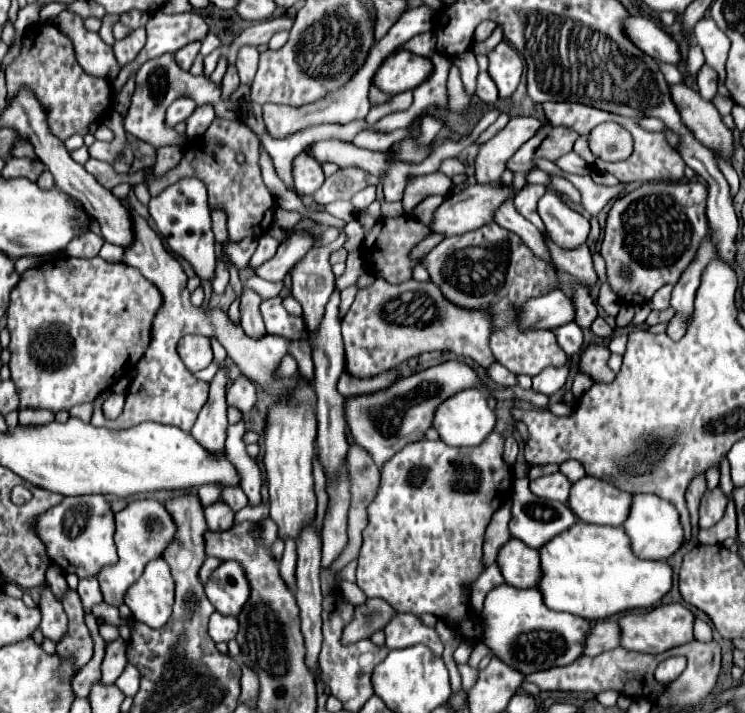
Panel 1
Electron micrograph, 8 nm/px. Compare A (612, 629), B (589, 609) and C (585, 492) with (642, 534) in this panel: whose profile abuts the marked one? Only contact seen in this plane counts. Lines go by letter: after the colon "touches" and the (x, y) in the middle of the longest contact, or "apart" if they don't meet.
A: apart
B: touches (633, 551)
C: touches (628, 511)

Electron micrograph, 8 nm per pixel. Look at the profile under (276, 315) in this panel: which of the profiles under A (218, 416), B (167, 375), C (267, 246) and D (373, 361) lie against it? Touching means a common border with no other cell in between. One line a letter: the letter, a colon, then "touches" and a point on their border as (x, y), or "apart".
A: apart
B: touches (279, 335)
C: apart
D: apart

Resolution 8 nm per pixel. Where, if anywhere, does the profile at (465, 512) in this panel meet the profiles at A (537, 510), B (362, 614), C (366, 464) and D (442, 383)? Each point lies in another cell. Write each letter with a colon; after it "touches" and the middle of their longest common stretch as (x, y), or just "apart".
A: touches (512, 488)
B: touches (384, 600)
C: touches (367, 512)
D: touches (401, 450)

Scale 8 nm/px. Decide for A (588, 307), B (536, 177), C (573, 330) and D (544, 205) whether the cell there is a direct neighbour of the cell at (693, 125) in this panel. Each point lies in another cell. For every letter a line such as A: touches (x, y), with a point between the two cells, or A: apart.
A: apart
B: apart
C: apart
D: apart

